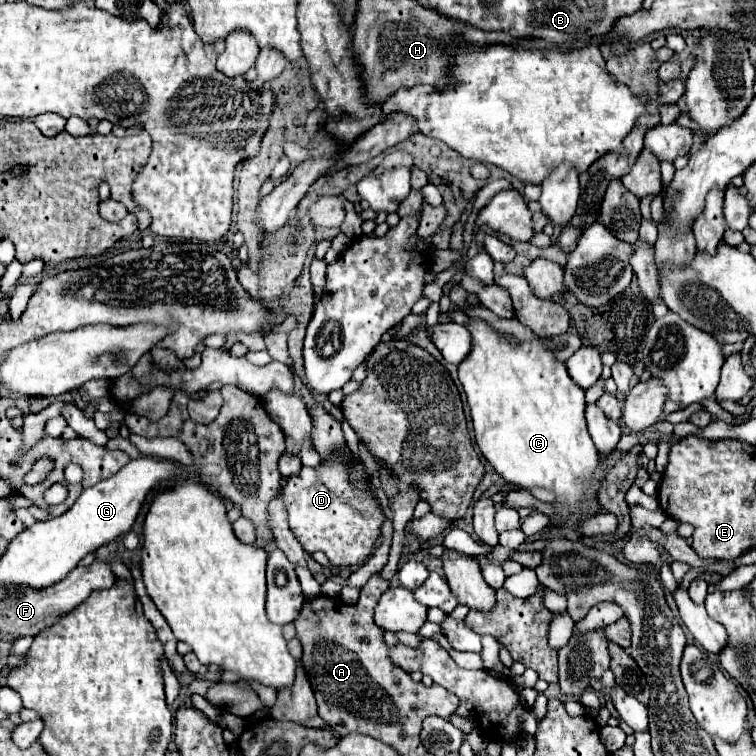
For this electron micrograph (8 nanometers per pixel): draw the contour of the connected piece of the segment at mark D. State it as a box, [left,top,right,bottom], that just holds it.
[281,454,383,566]

